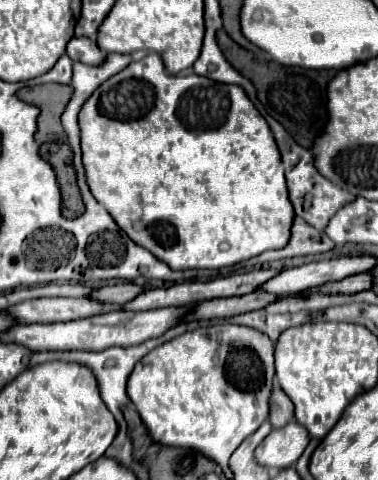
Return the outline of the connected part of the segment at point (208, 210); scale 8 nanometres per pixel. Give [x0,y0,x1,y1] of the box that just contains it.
[79,53,293,269]

